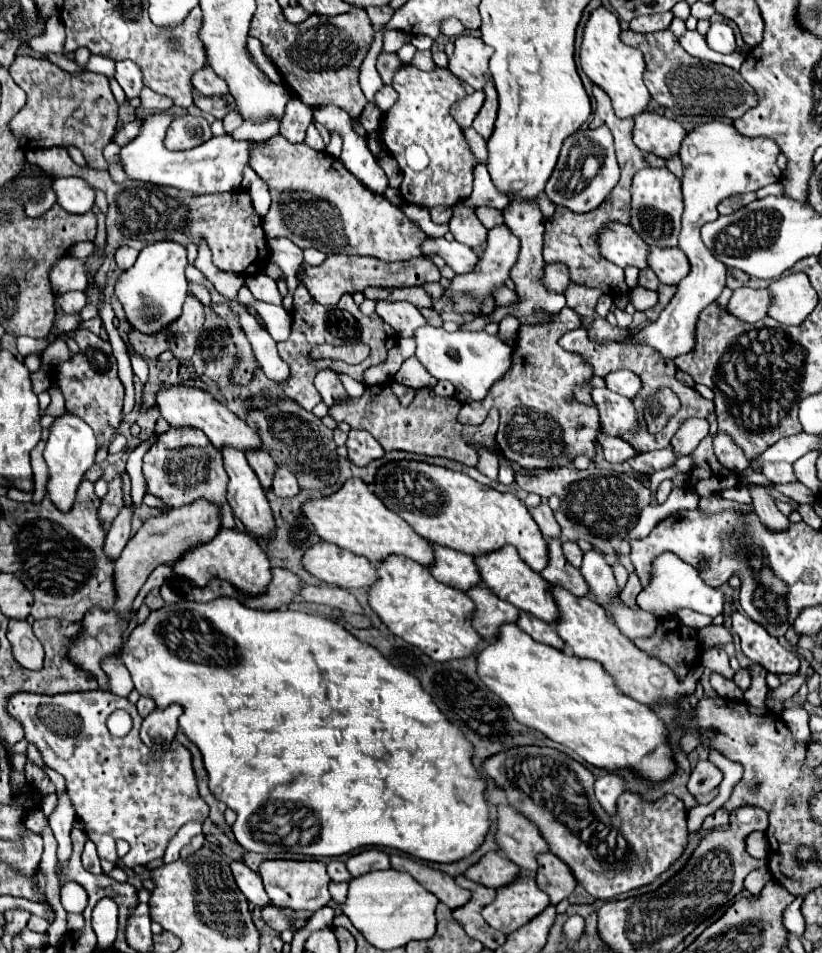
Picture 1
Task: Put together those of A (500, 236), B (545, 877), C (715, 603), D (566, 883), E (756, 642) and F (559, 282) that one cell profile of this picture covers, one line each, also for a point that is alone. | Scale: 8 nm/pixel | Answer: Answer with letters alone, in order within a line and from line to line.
A
B D
C
E
F

